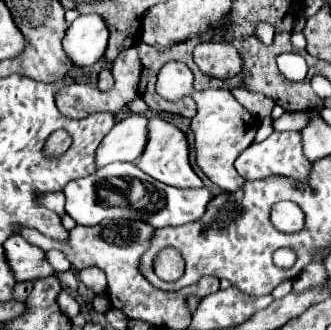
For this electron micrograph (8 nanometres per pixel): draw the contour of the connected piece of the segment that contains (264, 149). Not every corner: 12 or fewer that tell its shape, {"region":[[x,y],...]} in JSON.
{"region":[[272,132],[236,160],[244,180],[306,182],[300,132]]}

